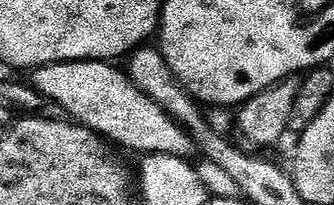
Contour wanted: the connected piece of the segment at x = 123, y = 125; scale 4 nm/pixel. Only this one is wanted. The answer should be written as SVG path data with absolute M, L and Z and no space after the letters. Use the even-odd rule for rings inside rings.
M56 62L32 71L31 85L46 103L54 102L65 113L62 115L68 116L76 125L85 126L100 134L114 147L122 146L125 150L134 150L137 156L166 154L186 160L192 159L192 154L196 155L198 149L191 135L167 111L159 108L155 100L151 100L151 96L135 88L128 73L117 66L120 65L113 62Z

